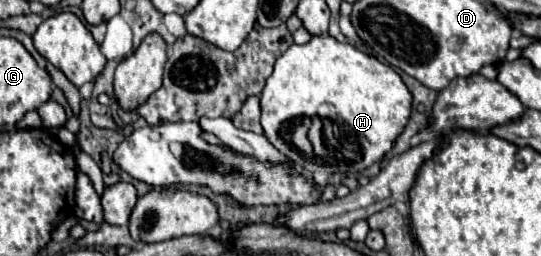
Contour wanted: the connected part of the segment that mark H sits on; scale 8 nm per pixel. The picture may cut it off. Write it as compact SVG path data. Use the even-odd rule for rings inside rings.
M313 36L311 42L303 46L289 46L285 54L281 54L275 62L273 74L267 78L265 88L261 92L261 126L265 138L291 162L297 162L307 172L327 172L327 174L343 174L343 176L359 176L371 164L379 162L385 152L391 150L395 138L403 132L411 114L411 94L403 84L401 76L387 64L379 62L373 56L359 52L351 44L341 44L331 36ZM319 116L323 120L321 138L327 148L323 154L303 154L291 140L295 120Z

